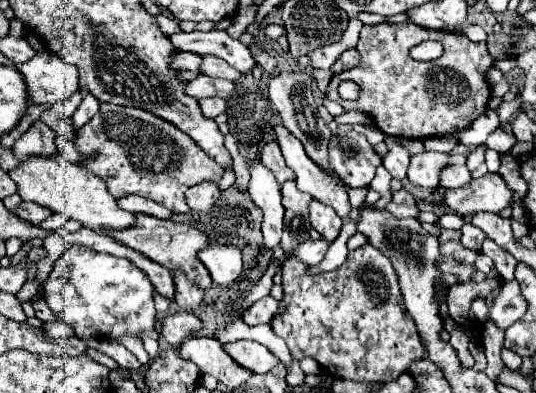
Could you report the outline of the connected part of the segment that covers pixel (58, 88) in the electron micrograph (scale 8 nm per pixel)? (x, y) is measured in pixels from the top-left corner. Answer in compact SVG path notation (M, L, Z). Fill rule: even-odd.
M49 51L37 53L33 61L17 65L17 69L25 77L29 99L37 105L55 105L79 89L77 67Z

